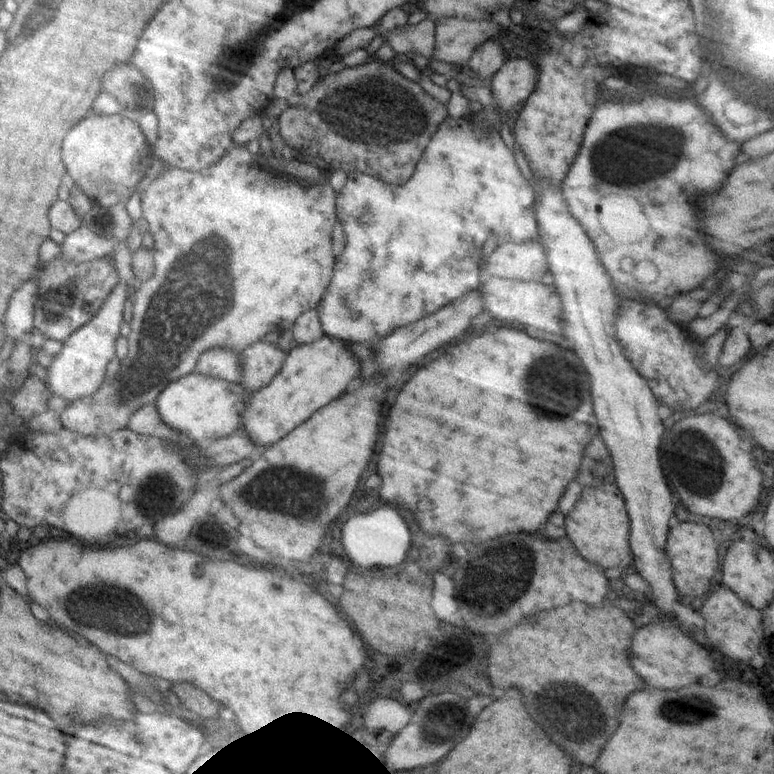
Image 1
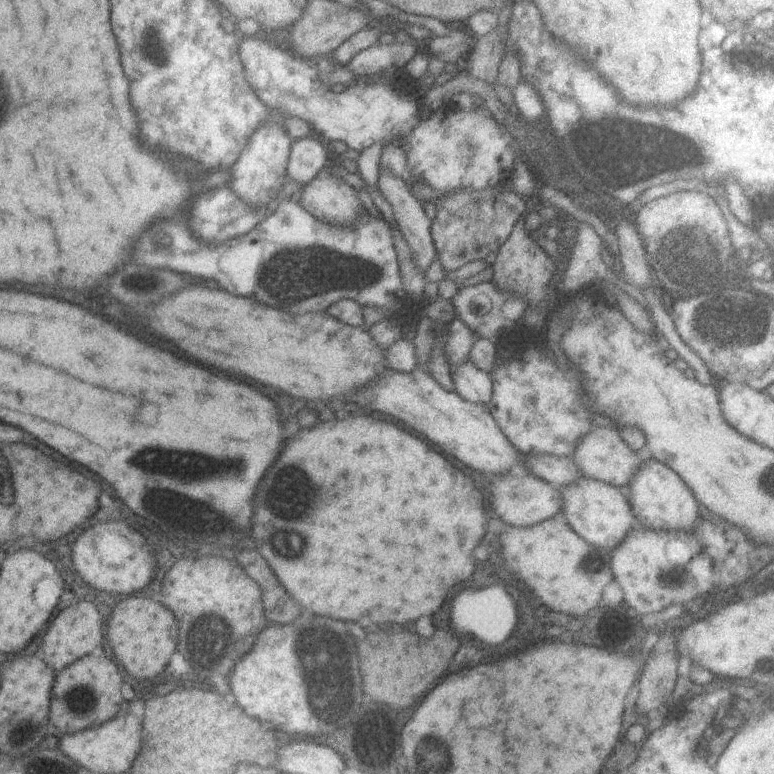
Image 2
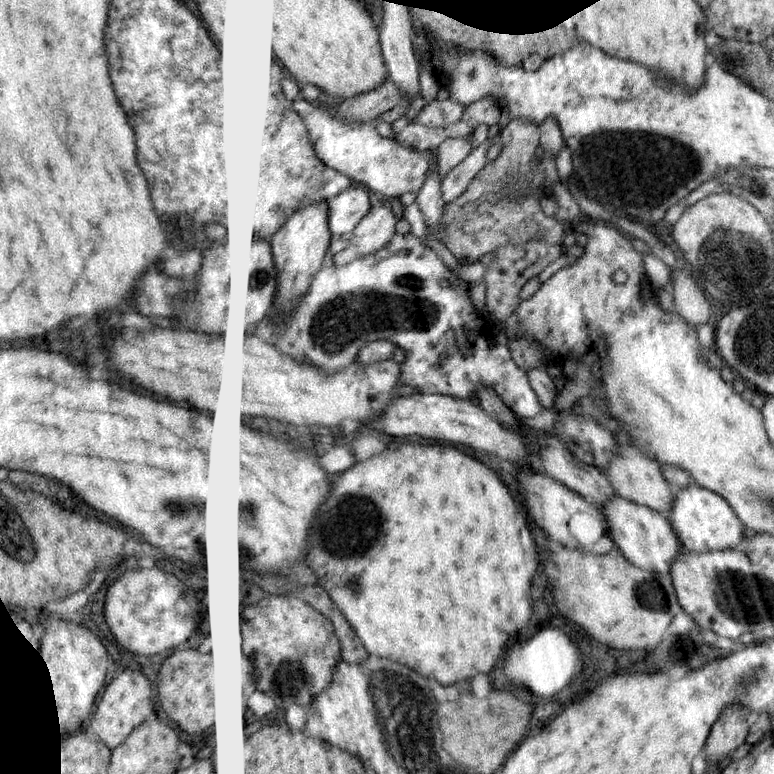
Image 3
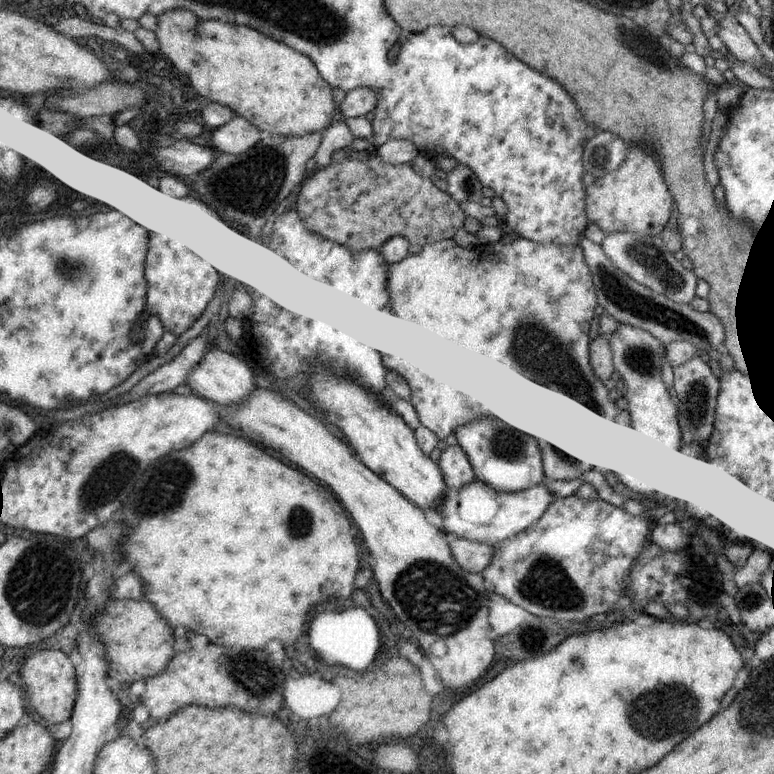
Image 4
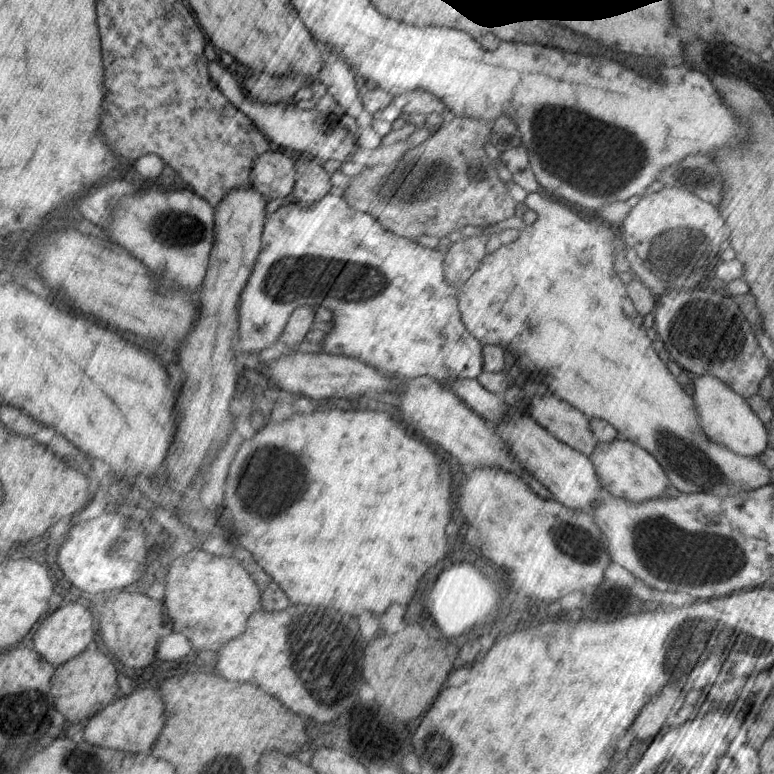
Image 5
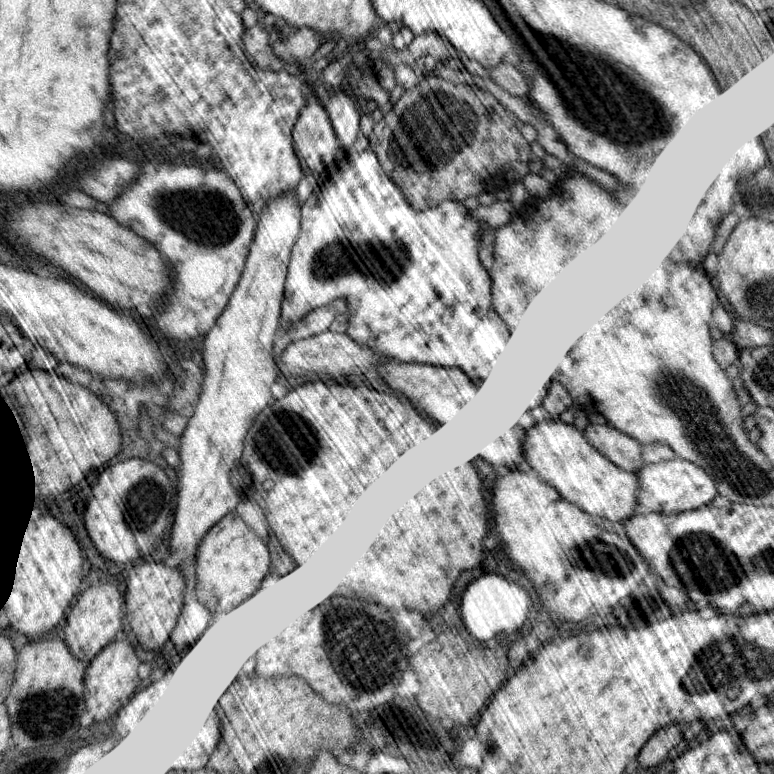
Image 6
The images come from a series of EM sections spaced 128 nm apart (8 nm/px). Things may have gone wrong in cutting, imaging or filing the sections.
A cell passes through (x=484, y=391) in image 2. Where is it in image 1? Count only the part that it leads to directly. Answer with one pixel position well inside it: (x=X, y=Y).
(x=410, y=248)

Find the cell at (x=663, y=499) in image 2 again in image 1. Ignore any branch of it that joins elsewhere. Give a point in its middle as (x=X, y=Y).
(x=206, y=409)

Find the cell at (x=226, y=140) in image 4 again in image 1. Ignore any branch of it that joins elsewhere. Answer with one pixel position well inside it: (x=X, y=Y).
(x=490, y=57)

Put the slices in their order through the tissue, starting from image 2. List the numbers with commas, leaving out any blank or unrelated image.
2, 3, 5, 6, 1, 4

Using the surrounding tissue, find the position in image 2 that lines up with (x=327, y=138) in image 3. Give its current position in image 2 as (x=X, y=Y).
(x=265, y=82)

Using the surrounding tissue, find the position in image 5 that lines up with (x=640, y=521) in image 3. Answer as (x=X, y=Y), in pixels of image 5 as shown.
(x=578, y=472)

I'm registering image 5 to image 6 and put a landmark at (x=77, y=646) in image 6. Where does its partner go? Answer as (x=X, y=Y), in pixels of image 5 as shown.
(x=44, y=656)

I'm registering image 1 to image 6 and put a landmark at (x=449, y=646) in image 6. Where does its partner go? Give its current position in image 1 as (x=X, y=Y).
(x=406, y=578)

